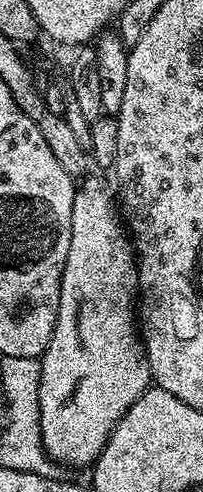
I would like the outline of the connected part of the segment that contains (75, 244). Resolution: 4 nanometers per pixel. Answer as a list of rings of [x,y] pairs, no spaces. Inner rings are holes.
[[[87,175],[74,189],[74,201],[72,202],[72,238],[68,246],[68,258],[64,262],[64,274],[60,286],[60,306],[56,318],[56,330],[52,334],[52,342],[48,342],[48,350],[40,358],[40,430],[44,450],[53,459],[55,464],[70,468],[82,468],[93,465],[98,456],[104,450],[112,430],[120,422],[120,418],[140,398],[146,389],[151,387],[150,363],[146,357],[146,345],[142,343],[139,325],[136,323],[136,293],[138,292],[138,262],[134,245],[127,229],[124,227],[123,217],[120,215],[120,204],[116,199],[116,188],[109,179],[102,176]]]

